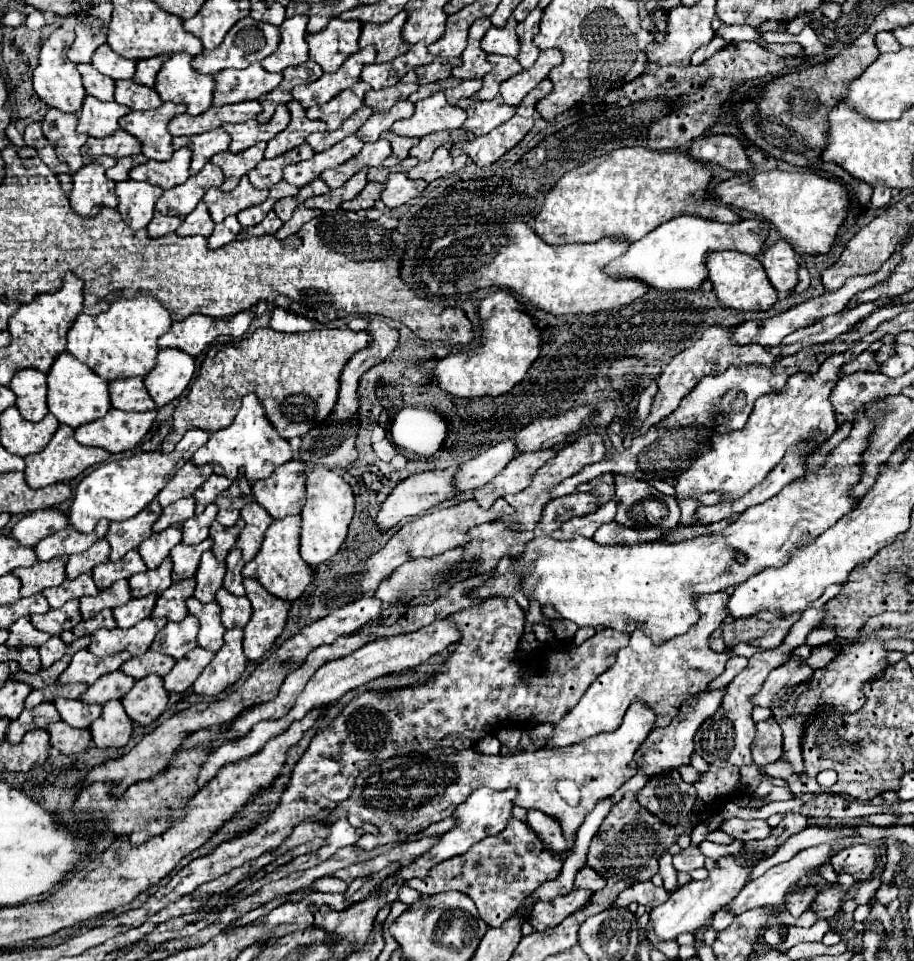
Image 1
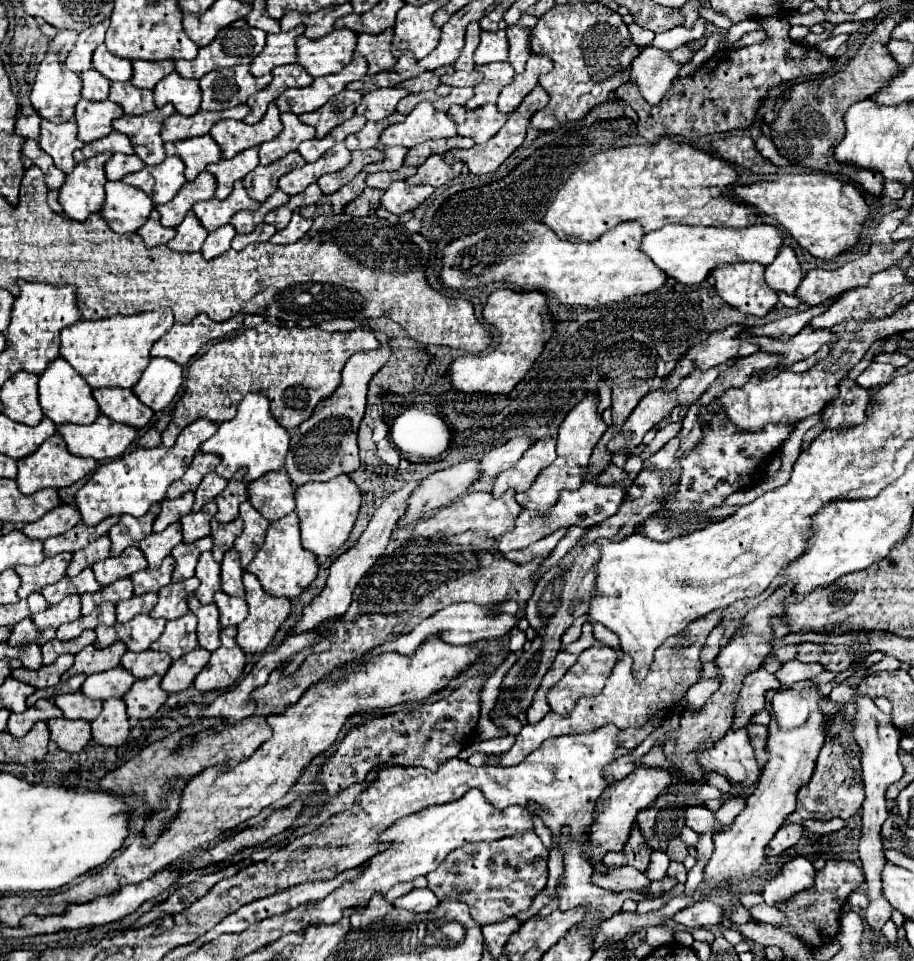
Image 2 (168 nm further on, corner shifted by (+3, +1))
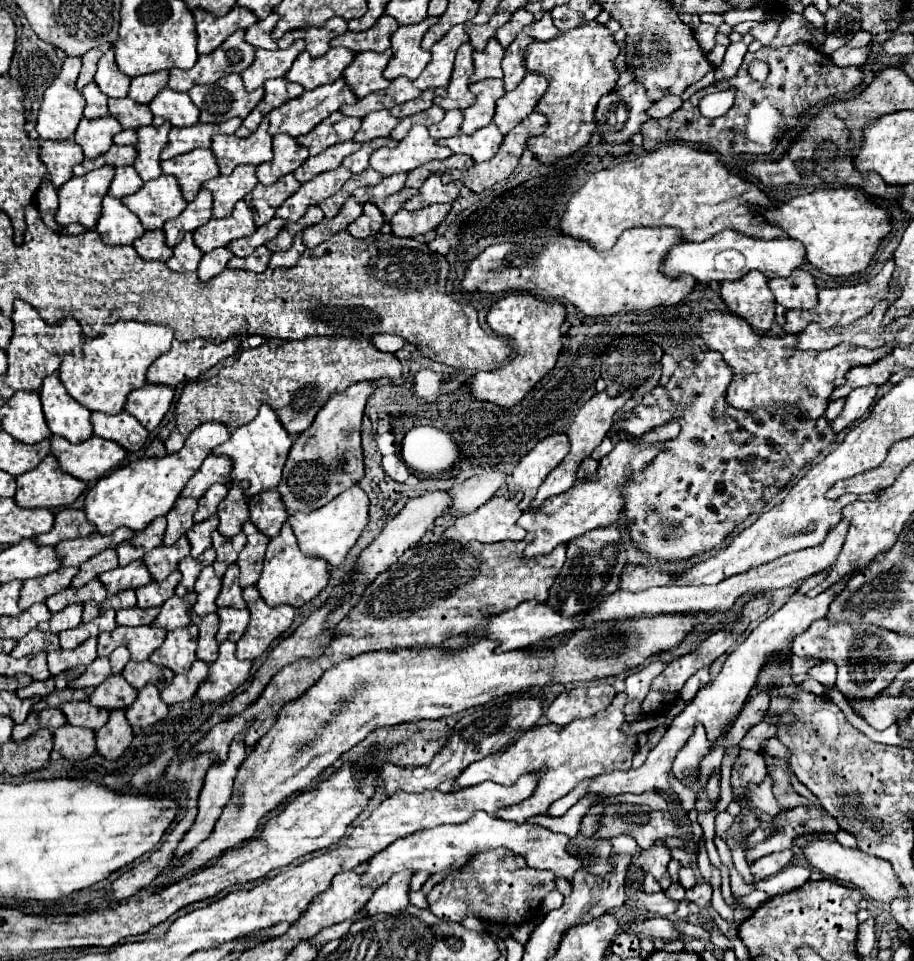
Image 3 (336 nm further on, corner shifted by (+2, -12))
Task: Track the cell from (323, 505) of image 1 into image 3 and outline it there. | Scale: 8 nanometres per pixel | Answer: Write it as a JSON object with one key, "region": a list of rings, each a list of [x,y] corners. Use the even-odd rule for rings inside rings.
{"region":[[[352,485],[350,489],[346,489],[344,493],[334,497],[328,505],[312,511],[312,513],[290,515],[288,523],[292,525],[292,529],[294,529],[296,537],[298,537],[300,549],[306,555],[324,557],[330,563],[330,567],[338,567],[344,561],[346,553],[354,547],[354,543],[360,537],[362,529],[366,527],[368,509],[370,509],[368,495],[358,485]]]}

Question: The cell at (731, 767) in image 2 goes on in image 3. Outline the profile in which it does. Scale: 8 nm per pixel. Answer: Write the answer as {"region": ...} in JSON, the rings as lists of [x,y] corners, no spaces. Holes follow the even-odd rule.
{"region":[[[770,775],[760,785],[748,787],[748,801],[756,811],[762,811],[762,813],[768,813],[768,815],[782,813],[782,807],[778,805],[778,801],[772,793],[772,777]]]}

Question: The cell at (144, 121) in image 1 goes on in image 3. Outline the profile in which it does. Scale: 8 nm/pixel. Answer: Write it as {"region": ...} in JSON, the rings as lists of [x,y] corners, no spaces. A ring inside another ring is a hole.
{"region":[[[162,123],[160,127],[138,127],[126,129],[114,137],[116,145],[132,145],[138,151],[134,161],[134,169],[142,177],[142,181],[152,181],[162,175],[160,169],[160,151],[168,145],[170,123]]]}

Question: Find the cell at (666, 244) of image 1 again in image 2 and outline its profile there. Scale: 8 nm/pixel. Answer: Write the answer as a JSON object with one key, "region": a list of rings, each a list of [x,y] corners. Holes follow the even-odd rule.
{"region":[[[667,224],[659,230],[647,232],[641,240],[639,250],[643,250],[643,254],[647,254],[653,260],[653,264],[667,274],[667,278],[685,286],[697,286],[719,264],[729,262],[759,262],[763,266],[771,264],[781,242],[783,242],[781,232],[771,224],[753,224],[747,228]]]}

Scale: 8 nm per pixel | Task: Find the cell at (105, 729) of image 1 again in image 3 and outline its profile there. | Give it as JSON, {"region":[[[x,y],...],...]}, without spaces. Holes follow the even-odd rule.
{"region":[[[116,709],[110,713],[108,723],[96,731],[96,747],[102,757],[118,759],[132,743],[132,737],[132,727],[126,721],[124,709]]]}

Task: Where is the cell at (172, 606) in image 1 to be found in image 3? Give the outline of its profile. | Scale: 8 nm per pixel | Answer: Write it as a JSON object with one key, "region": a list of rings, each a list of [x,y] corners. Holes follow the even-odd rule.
{"region":[[[188,593],[184,597],[170,597],[162,609],[160,609],[160,615],[156,617],[154,625],[156,627],[162,627],[166,631],[172,631],[172,629],[178,629],[178,627],[188,627],[190,625],[190,615],[188,611],[192,609],[192,605],[196,603],[196,593]]]}

